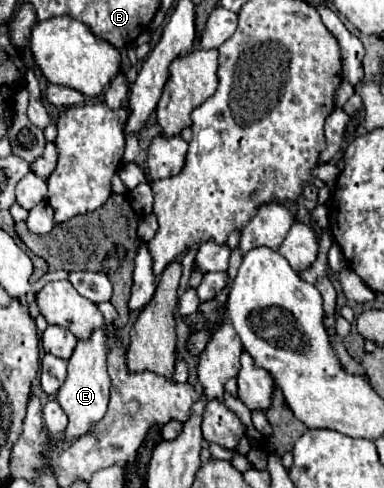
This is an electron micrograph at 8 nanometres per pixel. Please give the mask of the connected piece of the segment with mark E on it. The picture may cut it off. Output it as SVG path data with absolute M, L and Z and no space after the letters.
M110 301L98 303L100 313L104 313L104 325L94 329L88 339L78 339L78 345L68 359L68 379L60 387L56 399L64 413L68 415L70 423L66 429L66 439L78 439L86 435L94 423L98 423L108 407L108 389L110 389L110 377L106 371L106 357L108 357L108 333L114 329L114 319L118 317L114 305Z

